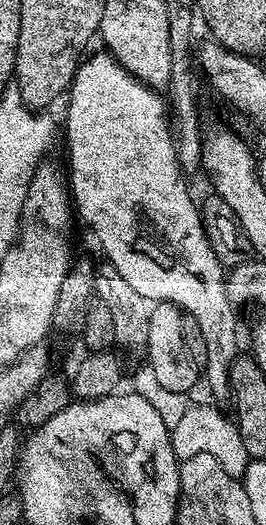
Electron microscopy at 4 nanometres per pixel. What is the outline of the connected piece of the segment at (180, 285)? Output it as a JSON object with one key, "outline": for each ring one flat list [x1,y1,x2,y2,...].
{"outline":[[99,50,92,57,81,59,80,67,76,69,72,79,72,87,66,93,68,109,64,112,64,140,68,143,68,172,66,171,66,183,70,189,70,199,74,205,74,212,77,217,84,219,84,224,96,235,96,240,100,243,100,248,104,251,103,259,122,274,137,294,142,294,142,298,150,298,153,302,163,302,175,304,181,313,187,314,198,322,202,335,206,338,206,362,202,366,202,380,208,383,208,388,217,396,215,399,228,400,232,395,230,386,230,366,235,362,238,355,236,349,236,312,237,309,228,301,228,291,224,286,226,279,225,265,220,263,220,259,214,254,210,246,204,227,200,221,200,209,197,201,188,190,188,180,184,172,180,169,178,158,175,156,175,148,172,145,173,129,170,127,170,120,166,109,166,100,157,89,148,87,134,74,130,74,122,65,110,55,106,50]]}

